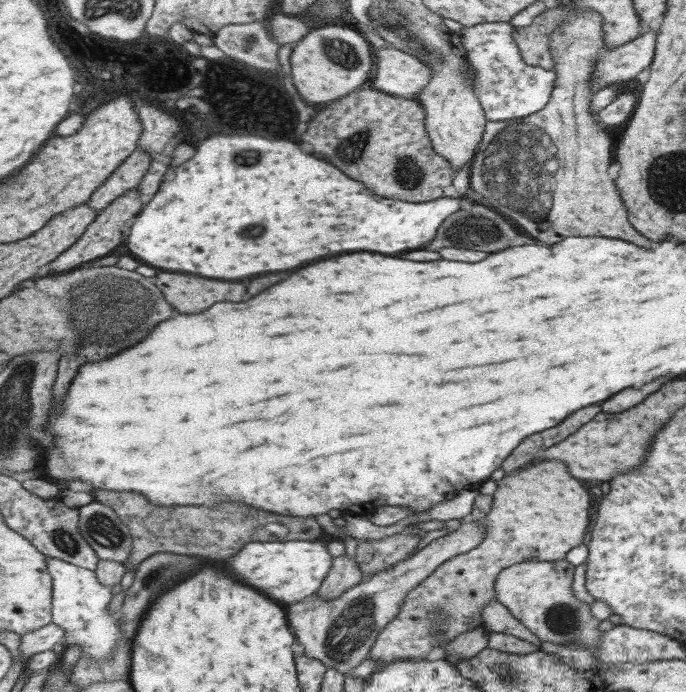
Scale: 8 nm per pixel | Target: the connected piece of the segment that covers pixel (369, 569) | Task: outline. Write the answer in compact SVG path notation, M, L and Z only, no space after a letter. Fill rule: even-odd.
M397 533L381 539L361 539L357 544L355 559L364 574L364 580L393 568L399 561L409 558L419 546L421 535Z

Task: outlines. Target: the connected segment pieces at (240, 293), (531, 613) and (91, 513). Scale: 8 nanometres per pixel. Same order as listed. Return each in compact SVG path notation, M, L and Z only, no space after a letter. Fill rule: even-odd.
M163 272L157 276L157 286L183 314L199 314L217 302L243 302L247 296L245 284L209 280L197 276L181 276Z
M567 559L553 562L527 561L506 568L496 582L496 598L503 603L515 617L527 625L541 641L569 645L579 643L593 654L595 645L601 637L597 630L600 623L594 618L589 605L581 603L571 591L575 566Z
M95 501L79 508L79 529L99 558L125 563L132 555L134 540L129 525L113 507Z

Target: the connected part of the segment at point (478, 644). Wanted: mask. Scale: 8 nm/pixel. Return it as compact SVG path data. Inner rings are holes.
M481 626L455 637L455 640L444 646L445 659L456 665L461 659L471 658L479 654L479 652L489 648L491 634L492 631L489 628L485 629Z

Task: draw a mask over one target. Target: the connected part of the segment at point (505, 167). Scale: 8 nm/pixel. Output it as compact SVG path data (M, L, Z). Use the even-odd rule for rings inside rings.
M593 9L571 11L567 13L565 23L551 32L551 54L557 62L557 88L549 104L539 113L524 119L508 121L489 121L485 136L479 145L472 167L472 187L462 194L468 203L495 207L499 213L519 222L531 236L537 236L541 242L557 244L567 236L609 236L609 238L629 238L637 246L649 248L653 242L645 240L640 231L631 228L627 222L628 212L621 201L619 190L613 180L607 176L607 166L611 164L613 136L609 130L601 128L595 116L589 112L589 102L597 88L589 80L603 52L603 31L601 15Z

